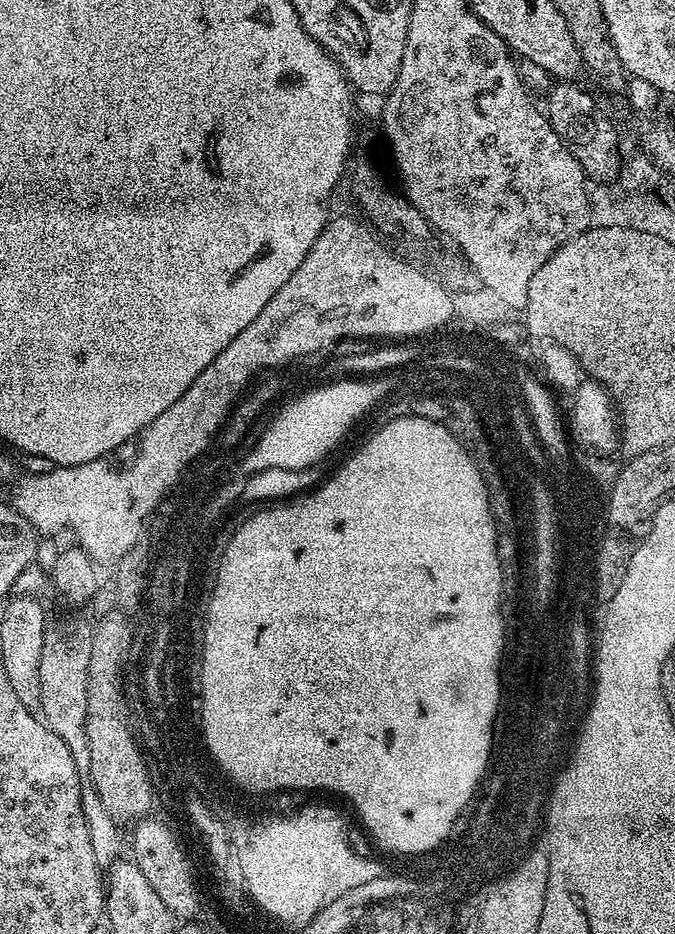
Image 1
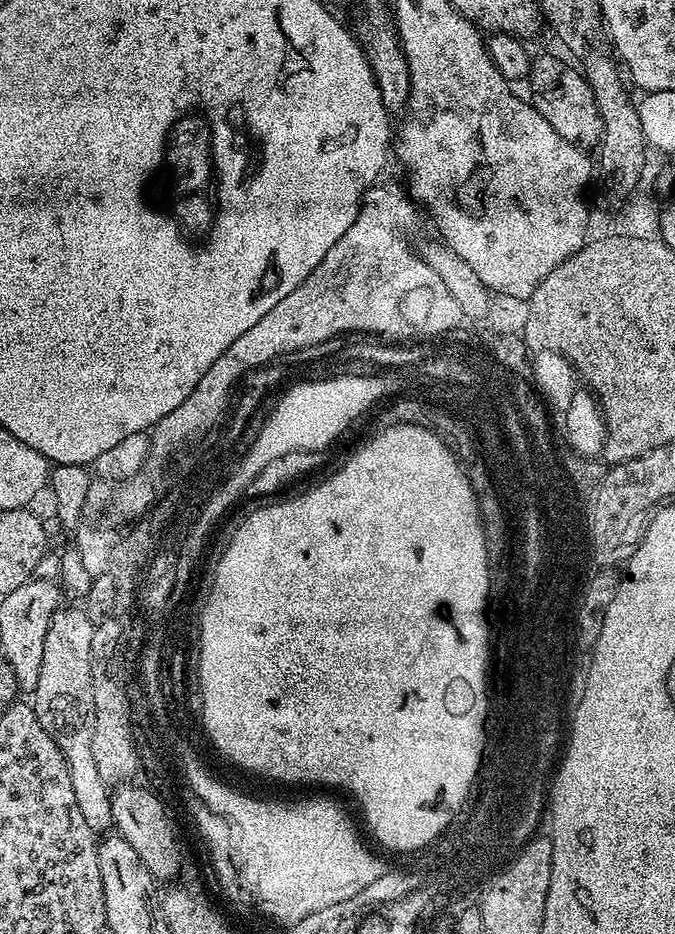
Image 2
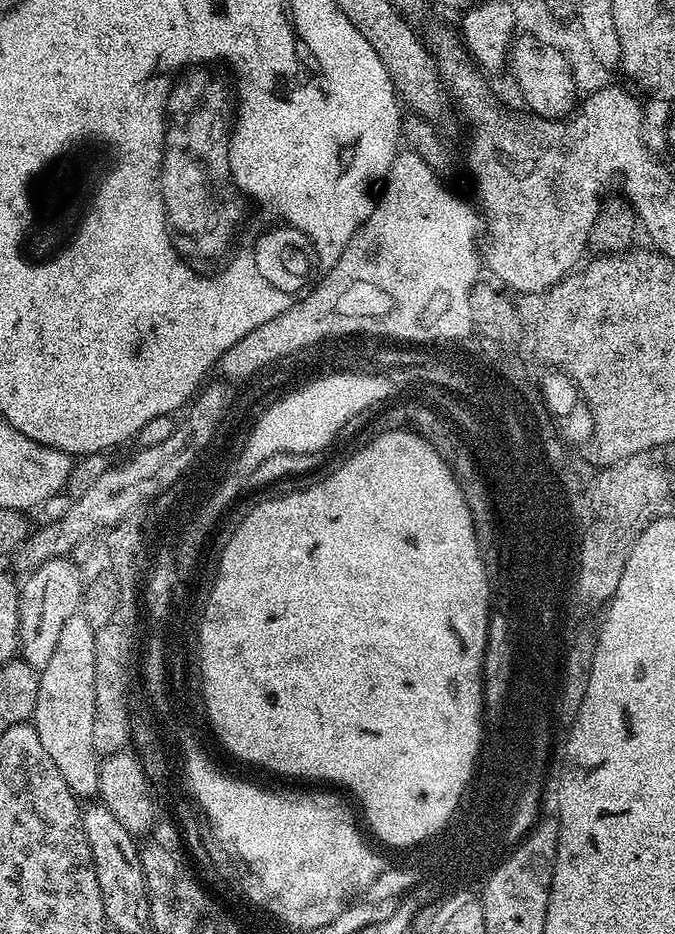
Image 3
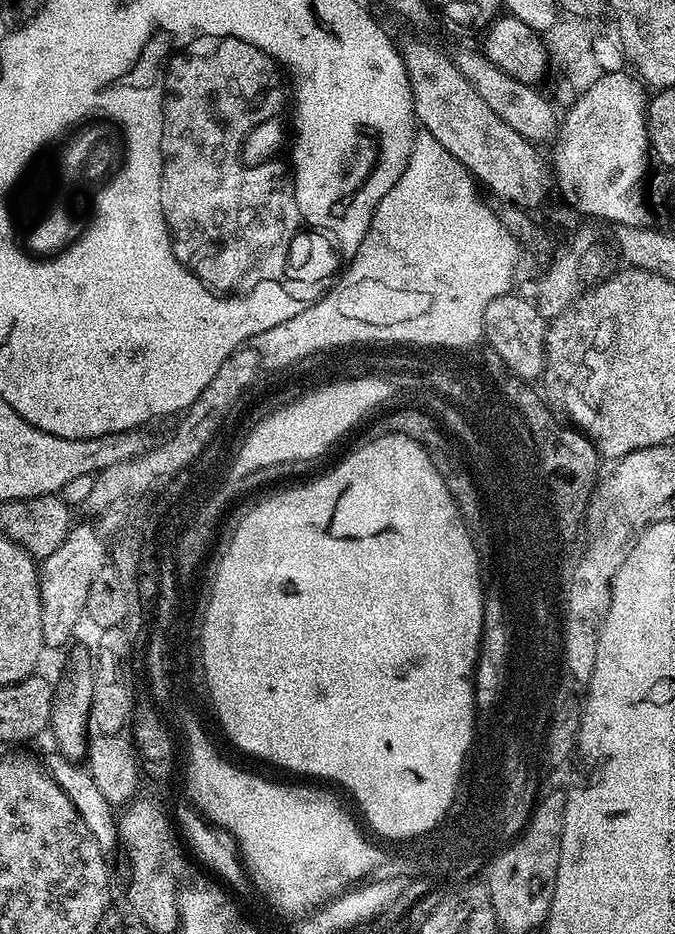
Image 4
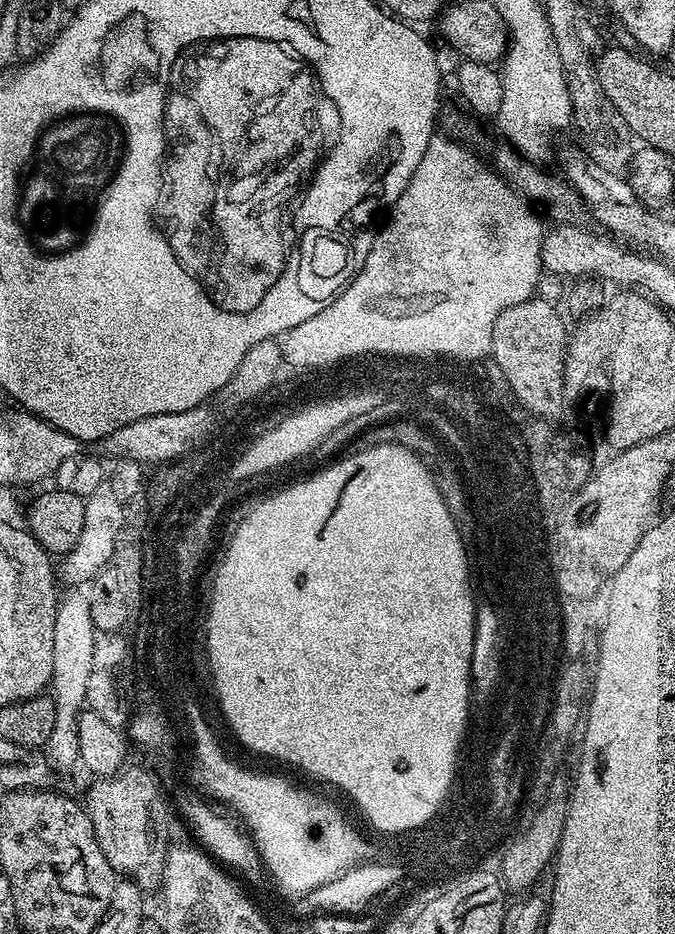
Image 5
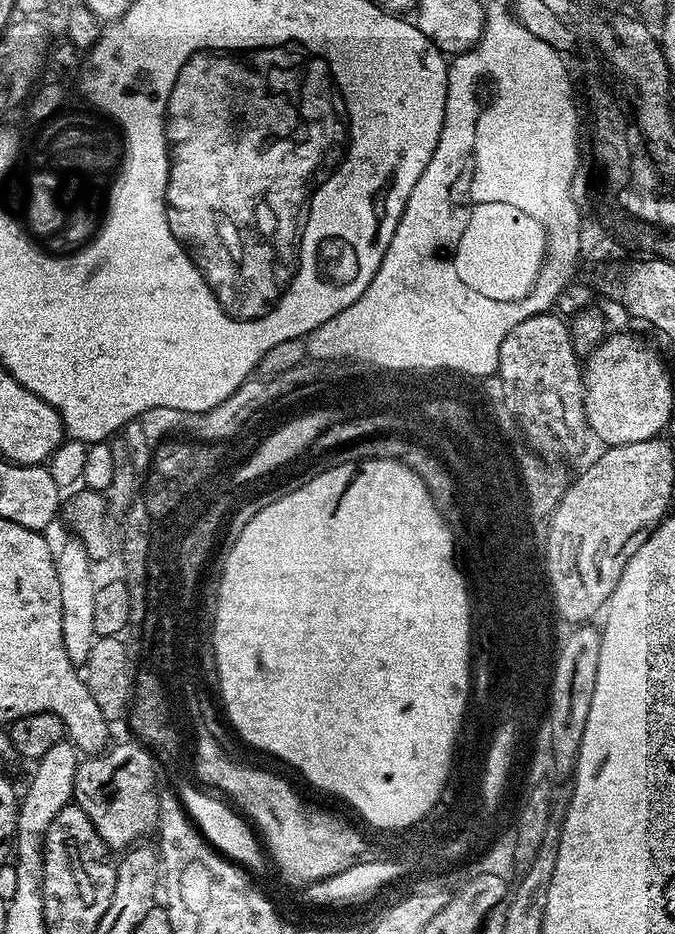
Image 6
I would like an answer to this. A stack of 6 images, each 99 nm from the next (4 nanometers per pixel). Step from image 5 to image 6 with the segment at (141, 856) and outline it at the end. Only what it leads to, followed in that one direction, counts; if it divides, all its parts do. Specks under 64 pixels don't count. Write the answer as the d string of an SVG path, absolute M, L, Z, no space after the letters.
M125 742L115 744L77 763L72 795L74 803L94 822L94 830L98 830L109 849L127 850L155 829L160 794L148 755Z

